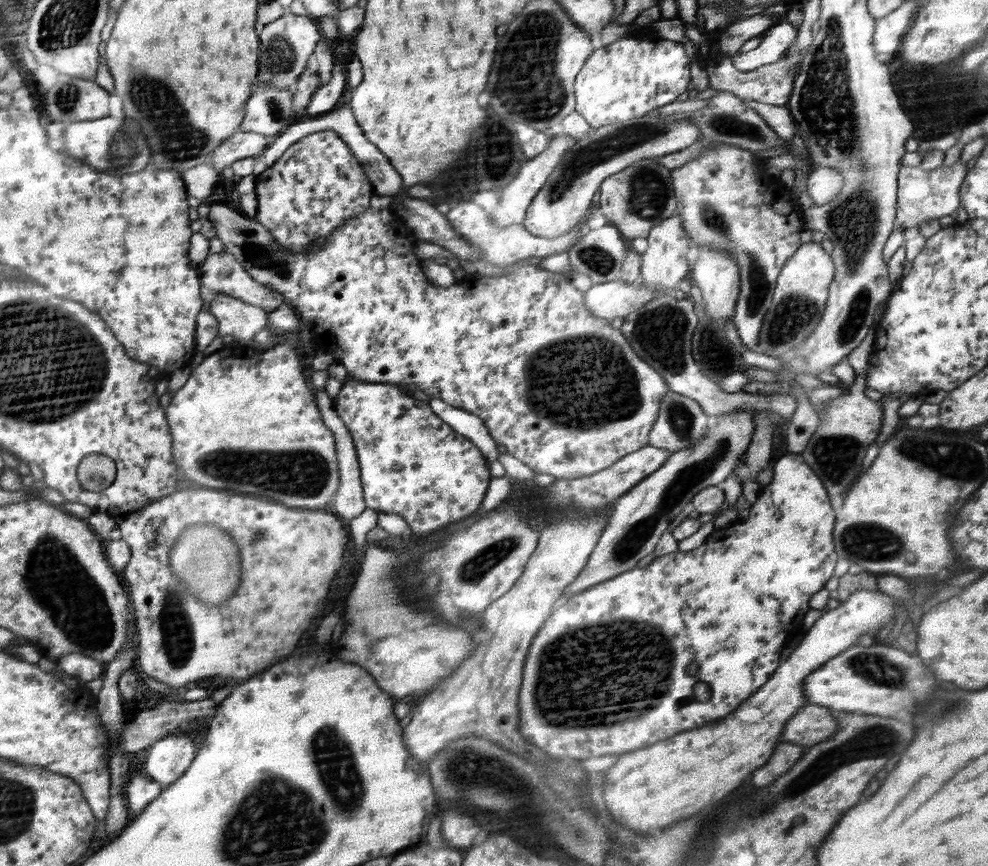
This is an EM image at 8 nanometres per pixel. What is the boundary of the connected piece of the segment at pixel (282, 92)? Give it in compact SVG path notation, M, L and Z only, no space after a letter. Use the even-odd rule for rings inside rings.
M260 85L250 100L250 112L246 112L241 132L258 132L274 136L288 128L290 110L293 110L293 90Z

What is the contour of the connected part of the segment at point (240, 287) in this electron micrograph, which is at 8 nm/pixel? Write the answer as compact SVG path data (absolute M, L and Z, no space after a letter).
M227 250L218 254L211 254L201 266L201 270L203 274L204 300L206 300L208 307L220 293L238 297L252 305L260 305L268 312L276 310L284 301L283 296L278 291L270 289L266 285L254 280L245 271L244 265L237 259L237 256L234 256L234 253L228 252Z

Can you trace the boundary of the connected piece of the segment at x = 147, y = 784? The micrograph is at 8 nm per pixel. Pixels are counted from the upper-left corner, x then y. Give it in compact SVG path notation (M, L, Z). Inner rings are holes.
M150 776L132 778L127 786L128 808L133 817L142 815L162 793L162 785Z

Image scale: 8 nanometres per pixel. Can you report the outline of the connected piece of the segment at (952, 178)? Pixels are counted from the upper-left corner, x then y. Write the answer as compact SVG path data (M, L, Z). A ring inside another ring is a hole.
M957 160L952 166L939 166L931 171L922 170L919 167L906 166L900 171L898 179L898 214L896 225L907 231L907 234L915 233L920 222L939 219L957 211L961 205L960 190L963 180L966 179L970 164Z

